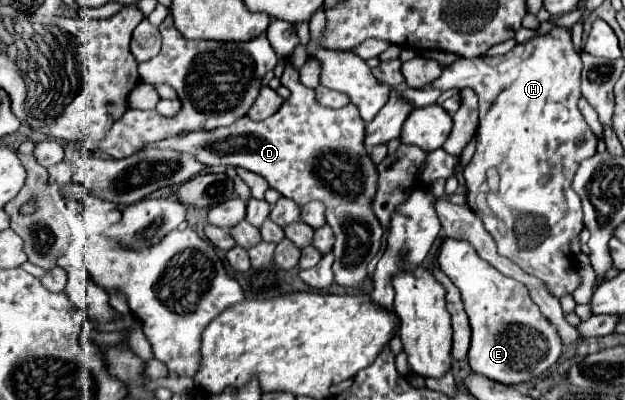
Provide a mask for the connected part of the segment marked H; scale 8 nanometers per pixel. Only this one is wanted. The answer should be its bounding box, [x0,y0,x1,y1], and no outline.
[402,28,598,298]

